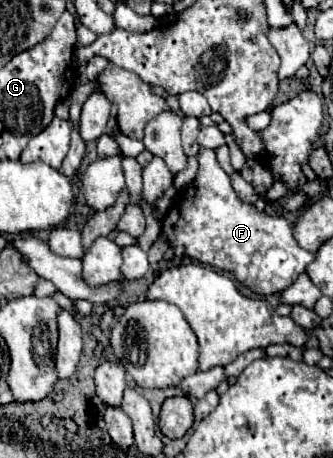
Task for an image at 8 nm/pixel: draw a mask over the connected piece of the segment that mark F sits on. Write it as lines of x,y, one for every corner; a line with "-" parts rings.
199,149
199,171
187,189
179,191
179,203
173,201
171,209
163,215
161,231
163,241
173,247
177,257
187,255
229,271
239,283
259,295
283,291
315,259
297,245
293,225
283,215
259,211
235,193
213,149

